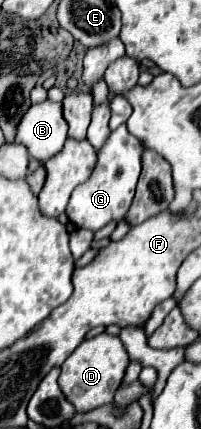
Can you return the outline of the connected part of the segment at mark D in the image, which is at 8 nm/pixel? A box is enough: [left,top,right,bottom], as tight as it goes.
[60,334,130,412]

